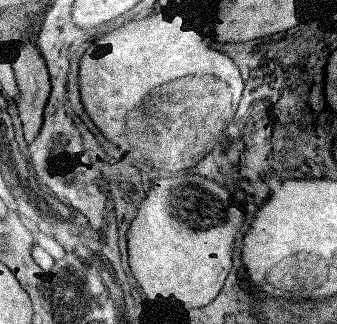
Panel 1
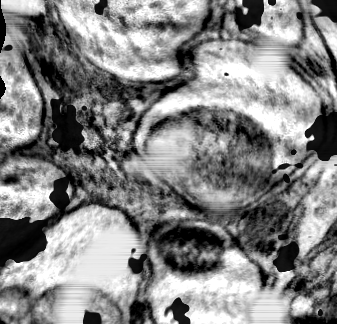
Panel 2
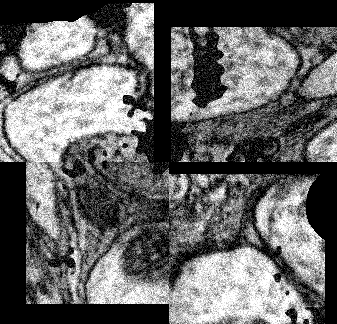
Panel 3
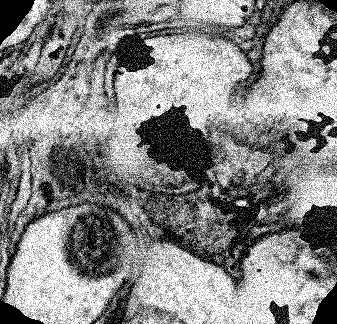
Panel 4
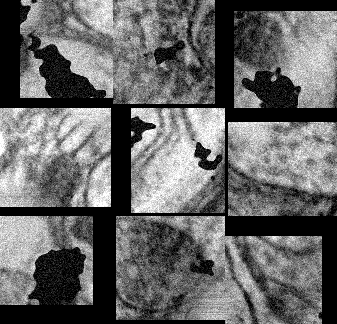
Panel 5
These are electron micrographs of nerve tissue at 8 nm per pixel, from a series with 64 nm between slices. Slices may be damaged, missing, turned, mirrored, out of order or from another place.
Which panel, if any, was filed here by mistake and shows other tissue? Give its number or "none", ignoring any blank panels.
none

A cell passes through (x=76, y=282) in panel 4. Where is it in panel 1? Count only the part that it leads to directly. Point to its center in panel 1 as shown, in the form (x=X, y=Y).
(x=179, y=244)

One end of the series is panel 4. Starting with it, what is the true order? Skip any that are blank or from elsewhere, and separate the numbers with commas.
4, 3, 2, 5, 1

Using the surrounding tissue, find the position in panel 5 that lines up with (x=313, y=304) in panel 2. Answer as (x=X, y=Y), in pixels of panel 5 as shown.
(x=36, y=166)

